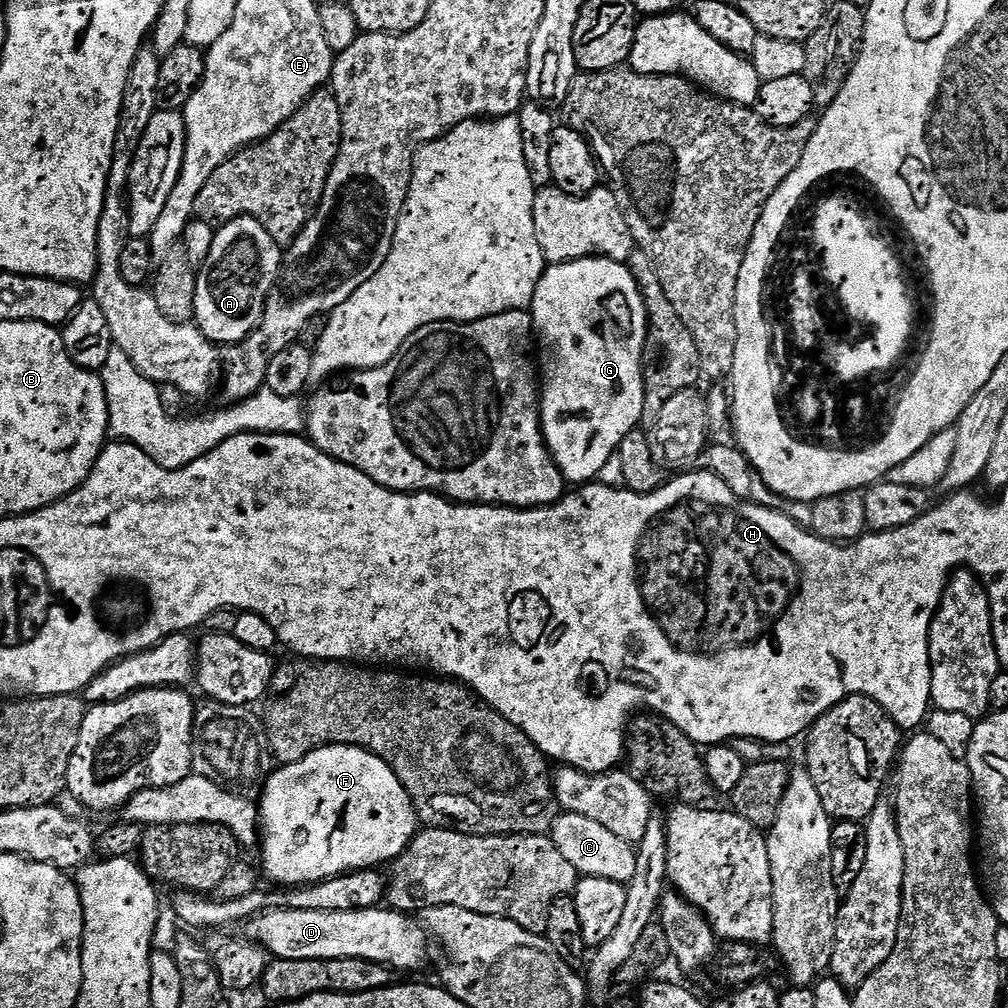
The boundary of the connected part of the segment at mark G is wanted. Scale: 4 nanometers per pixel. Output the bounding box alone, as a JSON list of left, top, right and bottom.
[530,258,648,486]

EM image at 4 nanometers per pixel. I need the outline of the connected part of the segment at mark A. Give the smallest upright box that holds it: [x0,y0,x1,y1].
[194,216,282,346]

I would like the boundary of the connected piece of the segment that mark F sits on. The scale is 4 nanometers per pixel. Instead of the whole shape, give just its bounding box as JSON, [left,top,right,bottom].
[258,744,418,885]

